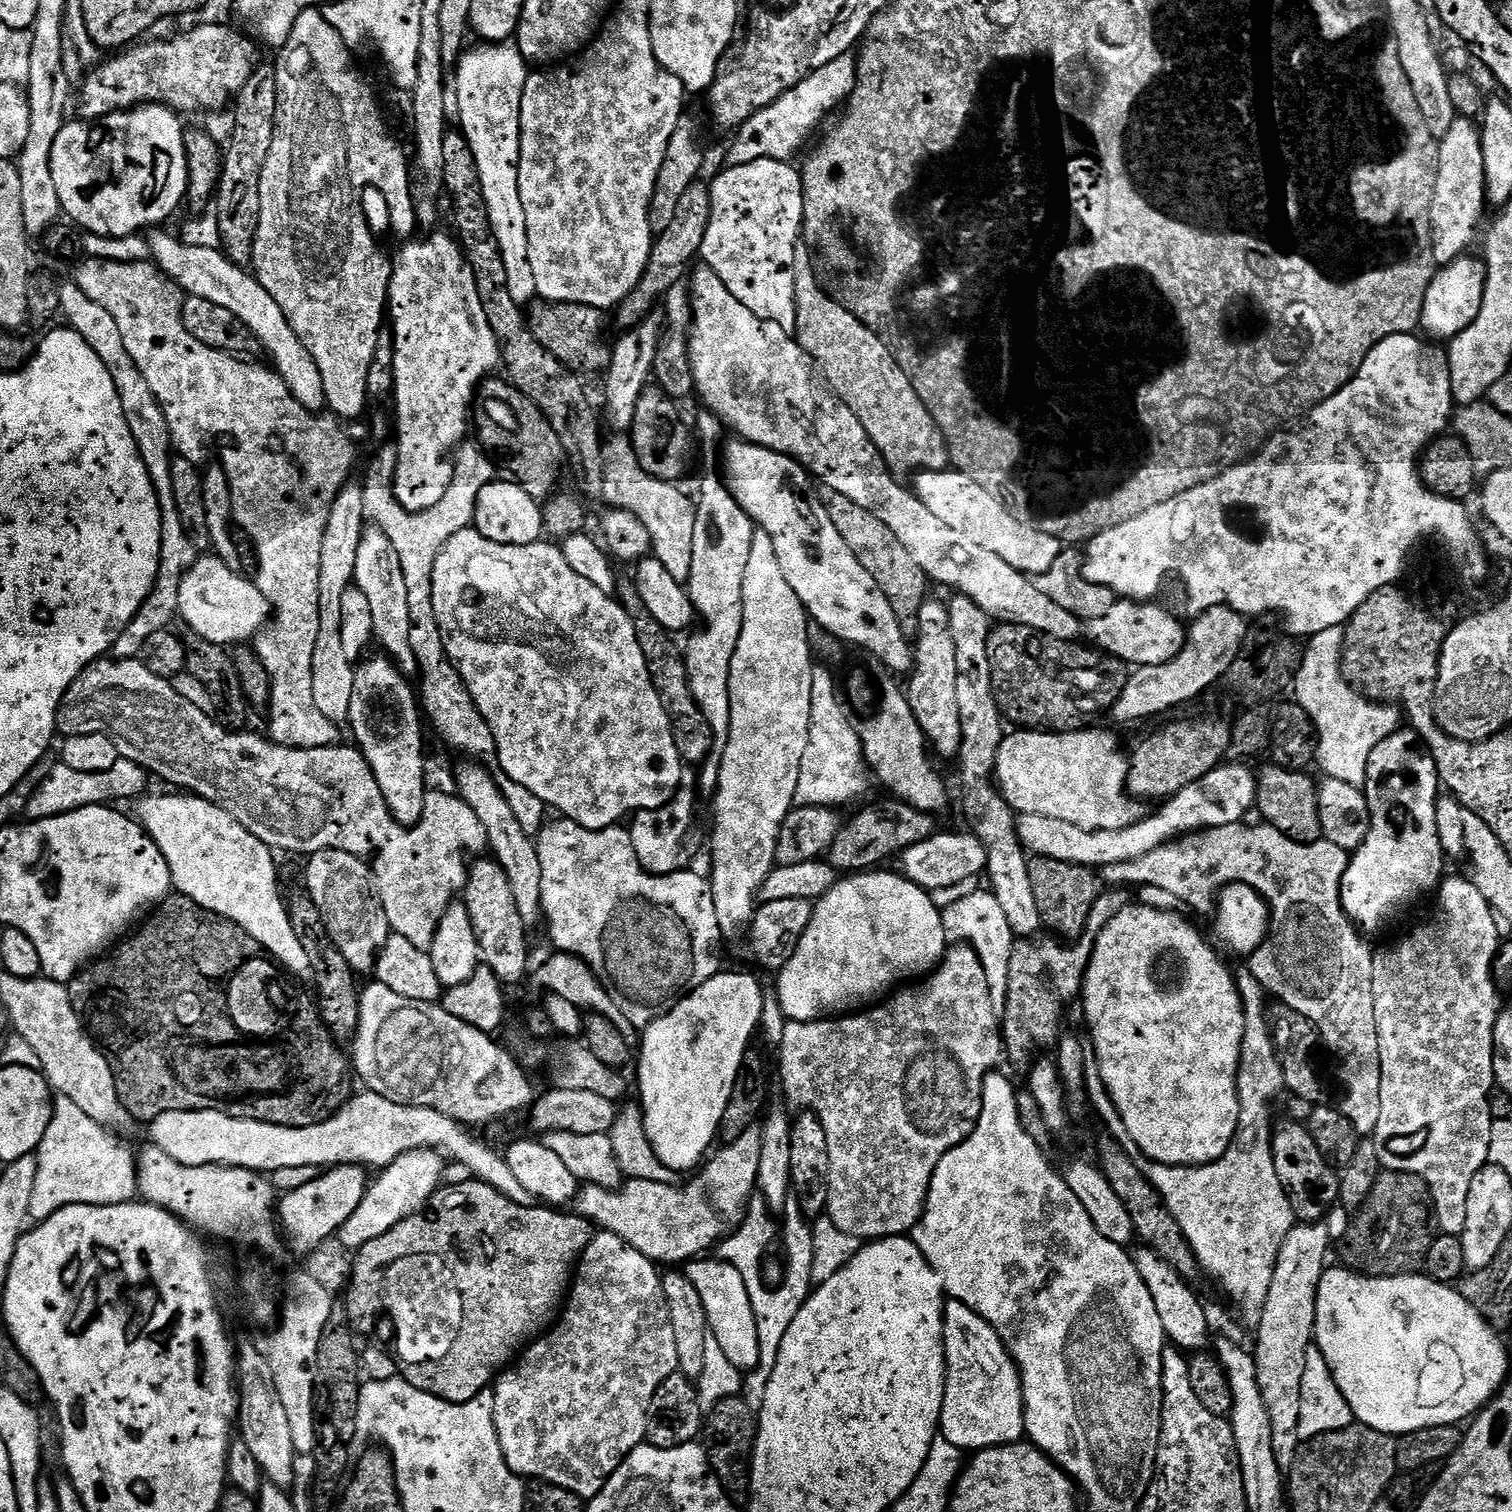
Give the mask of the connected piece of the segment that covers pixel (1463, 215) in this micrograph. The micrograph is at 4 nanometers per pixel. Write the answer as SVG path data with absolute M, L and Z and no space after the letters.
M1457 119L1453 126L1443 133L1440 145L1440 165L1432 203L1432 259L1437 265L1451 264L1469 251L1472 239L1476 236L1476 227L1486 209L1486 189L1484 187L1484 155L1480 141L1481 129L1471 120Z

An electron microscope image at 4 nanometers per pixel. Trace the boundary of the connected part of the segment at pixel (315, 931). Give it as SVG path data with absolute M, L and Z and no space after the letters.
M301 892L292 900L290 898L288 909L296 937L300 940L312 965L312 982L313 985L316 984L318 992L316 1005L321 1013L321 1020L337 1043L347 1043L354 1038L360 1017L360 990L359 987L356 988L356 974L346 962L346 958L342 957L341 952L334 946L329 931L326 930L321 914L314 906L311 896Z

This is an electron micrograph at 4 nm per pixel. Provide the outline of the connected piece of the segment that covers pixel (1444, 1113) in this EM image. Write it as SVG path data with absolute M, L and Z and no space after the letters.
M1449 875L1439 885L1436 900L1436 913L1432 920L1420 924L1409 936L1404 936L1393 948L1384 948L1372 957L1374 962L1374 1022L1378 1022L1378 1050L1380 1051L1380 1069L1382 1070L1382 1114L1378 1118L1378 1126L1371 1137L1378 1150L1378 1162L1381 1169L1389 1172L1412 1172L1421 1176L1428 1183L1428 1191L1432 1193L1434 1220L1439 1231L1446 1236L1463 1236L1466 1226L1466 1198L1470 1194L1470 1182L1474 1182L1474 1174L1488 1164L1490 1154L1490 1134L1492 1133L1492 1111L1488 1105L1488 1097L1494 1088L1494 1026L1496 1017L1502 1011L1502 1004L1496 1001L1497 981L1494 979L1496 953L1502 943L1501 925L1486 898L1478 890L1471 879Z

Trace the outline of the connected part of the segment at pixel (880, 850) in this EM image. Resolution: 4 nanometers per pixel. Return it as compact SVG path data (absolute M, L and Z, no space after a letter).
M888 798L885 804L874 804L864 808L852 821L841 823L832 847L826 853L826 860L840 874L859 874L881 867L883 860L899 857L910 846L930 838L937 831L933 817L920 812L895 798Z

